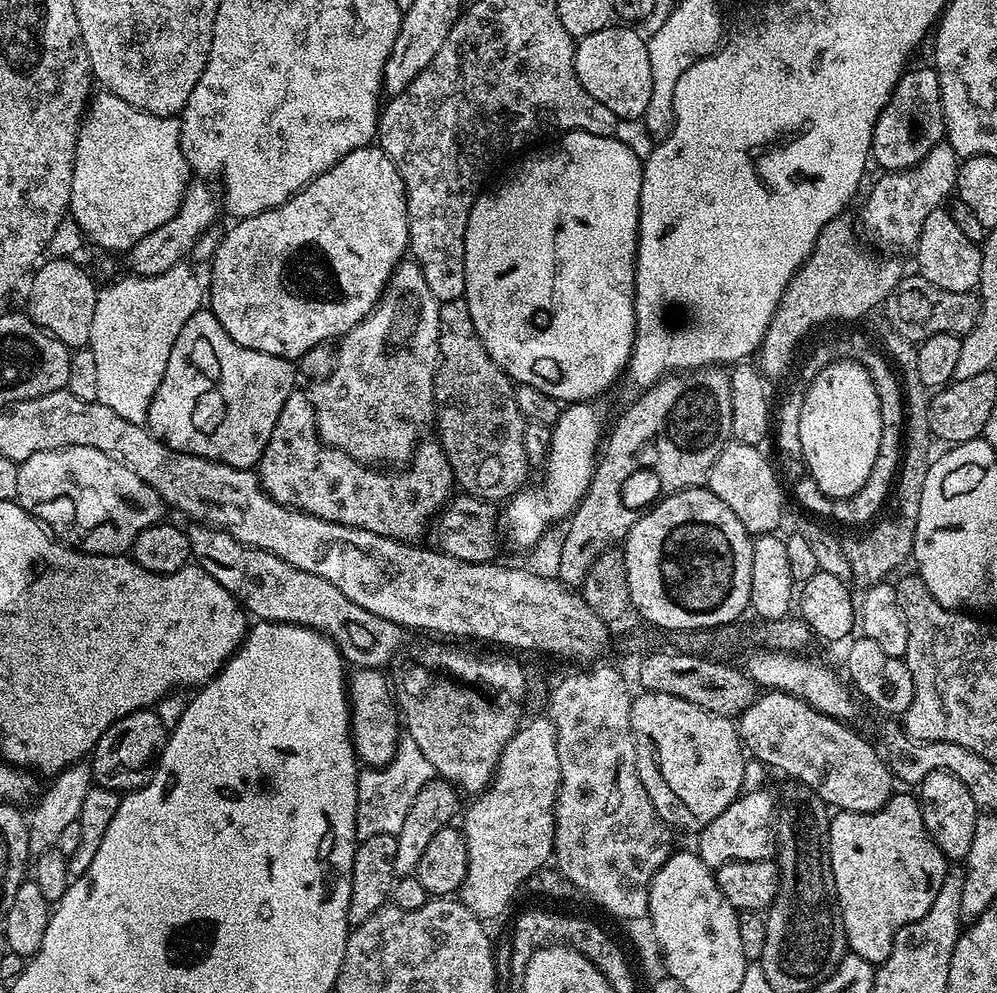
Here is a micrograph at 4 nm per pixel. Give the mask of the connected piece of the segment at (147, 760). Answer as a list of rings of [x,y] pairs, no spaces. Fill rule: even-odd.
[[[143,708],[118,718],[102,734],[90,753],[92,779],[101,788],[109,788],[121,794],[127,794],[148,784],[156,772],[156,761],[168,741],[169,730],[162,726],[162,721],[152,708]]]

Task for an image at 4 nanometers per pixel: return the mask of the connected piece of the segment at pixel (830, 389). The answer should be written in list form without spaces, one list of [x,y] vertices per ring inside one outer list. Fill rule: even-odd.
[[[837,358],[825,363],[821,368],[824,369],[813,378],[812,385],[805,390],[804,400],[802,396],[796,421],[796,437],[800,439],[800,456],[808,467],[807,475],[811,483],[832,500],[848,500],[858,494],[862,486],[866,486],[866,478],[870,478],[870,470],[874,470],[874,458],[878,458],[878,446],[882,442],[880,403],[870,374],[855,360]]]

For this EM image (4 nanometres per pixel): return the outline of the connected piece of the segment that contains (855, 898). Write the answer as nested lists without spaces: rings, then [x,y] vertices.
[[[893,795],[888,805],[885,808],[879,808],[876,812],[837,811],[830,822],[828,857],[834,874],[836,900],[840,903],[840,917],[844,923],[844,937],[848,940],[847,951],[858,958],[866,958],[866,962],[870,962],[873,966],[878,966],[882,962],[886,962],[886,958],[890,958],[892,943],[898,934],[898,930],[902,930],[902,926],[906,926],[910,922],[918,922],[918,918],[922,918],[922,914],[926,914],[926,910],[930,910],[930,906],[934,906],[934,898],[938,898],[938,890],[942,890],[942,882],[946,878],[950,867],[950,861],[942,854],[942,850],[938,850],[938,846],[930,838],[930,834],[926,830],[926,822],[922,818],[920,802],[915,795]]]

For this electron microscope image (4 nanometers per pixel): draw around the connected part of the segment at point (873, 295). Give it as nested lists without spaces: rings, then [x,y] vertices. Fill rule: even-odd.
[[[846,214],[836,216],[820,232],[815,242],[815,248],[808,256],[806,262],[796,271],[794,279],[788,283],[776,307],[770,326],[763,336],[763,342],[758,349],[757,365],[765,379],[774,380],[782,377],[788,370],[798,344],[802,338],[820,324],[832,320],[854,320],[862,317],[870,310],[883,305],[898,284],[899,280],[892,280],[892,268],[888,268],[888,276],[876,276],[880,268],[884,268],[884,258],[874,257],[860,250],[856,244],[854,226]]]

